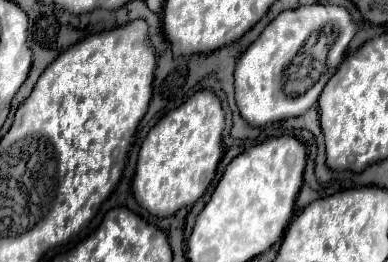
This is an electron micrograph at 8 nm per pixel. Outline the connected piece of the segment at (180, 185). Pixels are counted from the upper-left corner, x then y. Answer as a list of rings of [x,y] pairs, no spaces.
[[[199,90],[179,108],[167,112],[151,128],[139,150],[133,178],[137,202],[155,216],[171,216],[183,206],[193,206],[205,194],[223,156],[223,128],[223,108],[211,90]]]

